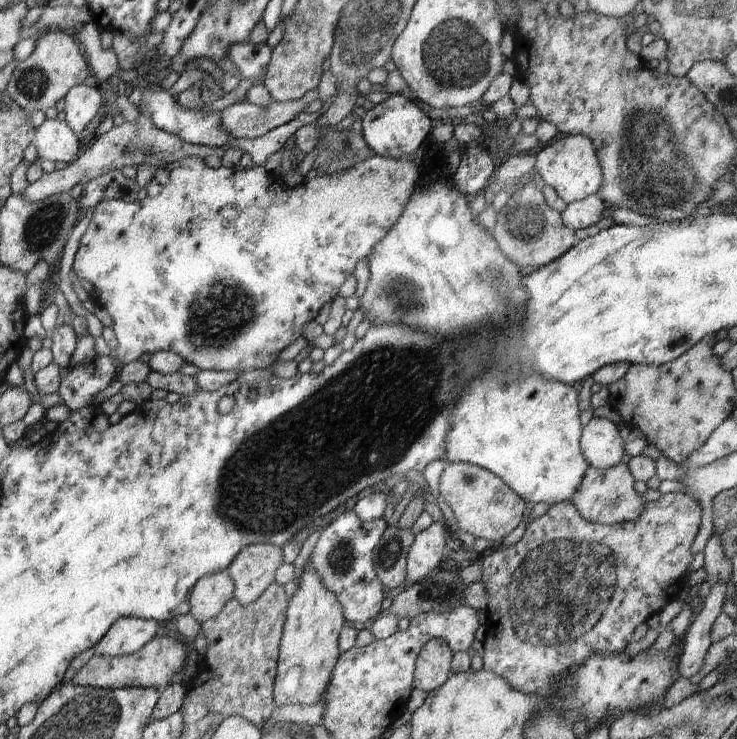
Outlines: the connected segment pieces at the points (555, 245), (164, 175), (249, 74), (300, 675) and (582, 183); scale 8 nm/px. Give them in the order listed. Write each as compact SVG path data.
M531 179L520 192L508 196L503 208L496 210L496 216L495 227L491 230L492 238L496 240L504 256L520 268L546 266L579 243L575 231L562 222L561 213L550 208L542 191Z
M419 154L410 160L399 160L393 157L372 156L346 172L324 174L312 179L304 179L294 188L284 186L279 175L269 173L264 167L254 166L241 169L209 167L204 159L198 156L188 157L168 163L155 172L155 176L147 184L147 196L143 200L126 202L122 199L101 200L93 212L86 232L80 240L78 251L73 262L76 275L88 280L93 288L94 301L108 310L114 322L113 330L118 340L116 361L118 365L138 361L142 354L154 354L158 351L174 351L186 364L198 367L201 371L237 372L266 369L273 365L282 350L303 336L304 324L312 322L326 304L337 297L340 286L354 272L356 264L366 258L374 246L380 242L386 232L398 222L416 184L425 172Z
M246 43L232 44L228 48L228 57L237 66L241 78L254 80L254 83L260 83L260 78L264 76L266 65L270 62L274 48L266 44Z
M308 562L301 571L298 588L289 597L282 630L277 675L273 686L275 706L308 706L322 702L334 666L340 656L339 634L346 622L336 596L324 588L318 572Z
M568 135L550 146L535 150L536 174L545 184L554 188L558 196L569 205L571 202L584 200L586 196L596 195L602 186L602 168L596 156L593 142L584 135Z

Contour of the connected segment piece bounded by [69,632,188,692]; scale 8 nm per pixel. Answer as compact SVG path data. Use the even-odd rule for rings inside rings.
M160 633L147 642L138 652L129 655L114 657L93 655L88 663L69 681L70 684L88 687L98 687L99 689L121 689L128 687L155 688L160 692L172 684L172 679L178 672L183 672L187 665L188 655L180 641L167 637L166 633Z

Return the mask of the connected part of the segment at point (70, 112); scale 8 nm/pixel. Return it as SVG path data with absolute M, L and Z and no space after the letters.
M84 83L70 88L64 100L65 121L77 135L88 128L105 102L101 87L86 86Z

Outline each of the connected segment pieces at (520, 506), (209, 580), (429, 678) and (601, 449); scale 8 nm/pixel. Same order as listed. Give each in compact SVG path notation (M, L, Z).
M450 463L439 478L440 496L454 512L456 524L466 534L474 538L485 538L490 545L498 545L524 518L526 502L516 492L512 492L502 478L472 463Z
M227 570L216 572L216 574L208 574L203 576L192 588L189 596L190 612L198 622L204 623L214 616L218 616L218 612L224 608L226 602L234 599L235 584L230 578Z
M444 639L429 640L415 662L413 688L430 692L440 688L451 675L453 652Z
M592 417L584 426L580 448L590 467L604 470L622 462L625 450L618 434L620 428L612 420L602 417Z

